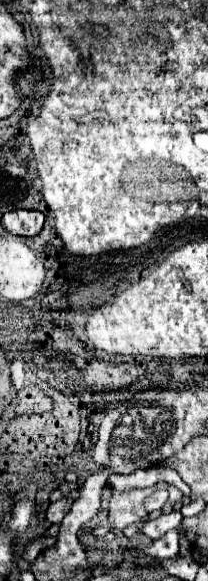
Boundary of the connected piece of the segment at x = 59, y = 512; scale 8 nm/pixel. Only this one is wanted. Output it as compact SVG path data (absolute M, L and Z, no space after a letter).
M63 497L61 501L51 503L51 505L47 507L47 511L45 511L45 519L47 519L49 523L61 523L63 517L69 513L71 503L73 503L73 501L71 501L69 497Z

